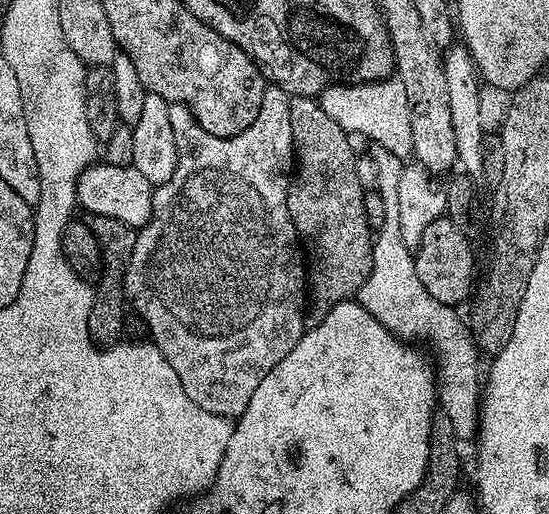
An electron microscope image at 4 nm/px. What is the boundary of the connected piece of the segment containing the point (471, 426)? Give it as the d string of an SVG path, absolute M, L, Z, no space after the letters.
M371 145L368 150L368 156L372 160L376 160L376 172L378 173L378 185L376 187L377 192L384 200L384 209L386 211L384 217L384 224L381 229L373 235L374 247L372 248L372 268L368 272L368 280L364 280L362 287L358 289L356 295L356 301L358 301L364 309L368 311L371 316L376 319L380 324L384 324L384 328L388 328L390 333L397 334L399 338L403 340L418 340L414 338L423 338L424 341L430 342L430 346L434 349L434 354L438 357L438 362L436 361L436 385L438 387L438 406L440 407L441 413L448 416L448 420L452 420L452 432L458 437L459 443L466 444L466 442L473 443L478 437L478 427L480 425L480 378L478 382L478 357L480 357L480 351L475 343L474 335L471 334L469 325L465 321L462 322L458 319L459 311L452 306L445 306L440 304L440 300L434 299L433 296L428 296L428 288L424 288L424 284L420 284L420 276L416 276L416 264L414 263L414 255L412 253L411 247L404 244L404 236L400 236L400 207L396 204L398 203L398 198L396 196L396 187L400 185L400 176L402 175L402 168L404 165L403 159L396 157L392 152L388 152L388 148L383 146Z

